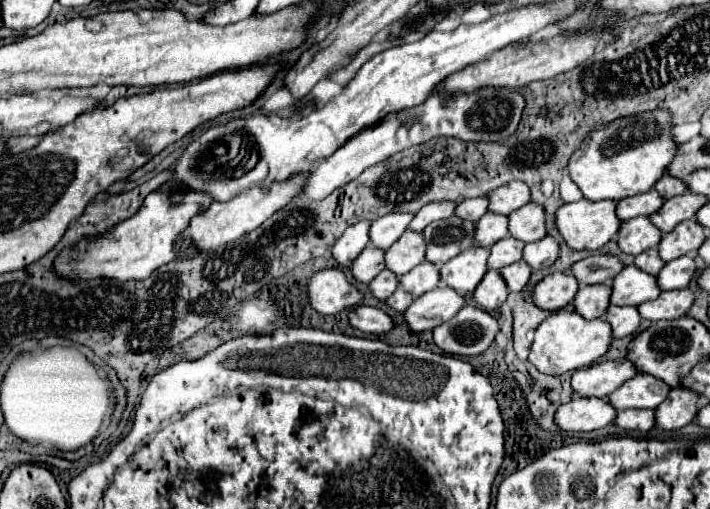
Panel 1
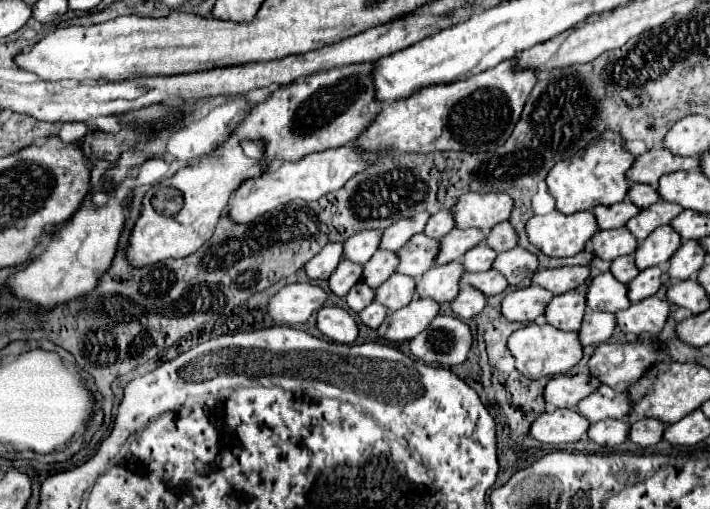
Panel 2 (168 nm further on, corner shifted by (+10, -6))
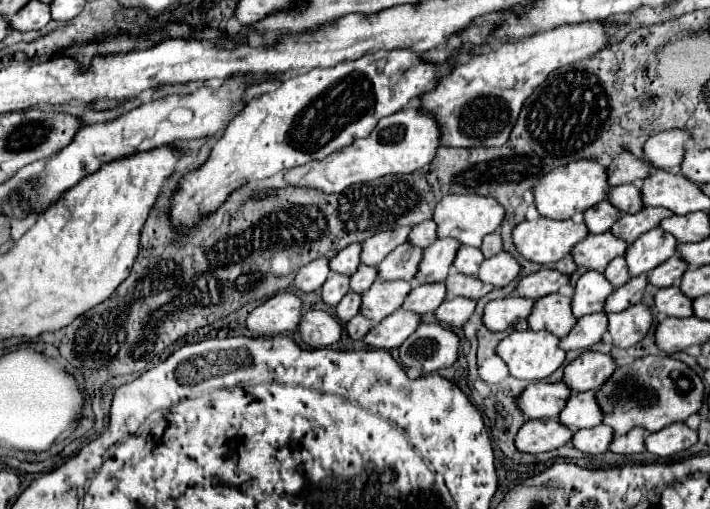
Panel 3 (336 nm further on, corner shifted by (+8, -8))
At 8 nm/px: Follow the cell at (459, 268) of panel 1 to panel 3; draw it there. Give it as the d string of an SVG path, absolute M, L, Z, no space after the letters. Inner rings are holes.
M444 281L430 283L430 285L418 285L410 291L402 309L424 315L424 313L436 311L444 299L446 299L446 283Z

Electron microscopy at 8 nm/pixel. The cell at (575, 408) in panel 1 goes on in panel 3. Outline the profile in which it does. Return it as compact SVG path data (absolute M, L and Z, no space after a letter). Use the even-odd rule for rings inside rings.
M558 417L542 419L542 421L530 419L518 431L516 447L522 453L554 451L554 449L570 443L572 437L574 437L574 431L566 429L566 425L558 425Z

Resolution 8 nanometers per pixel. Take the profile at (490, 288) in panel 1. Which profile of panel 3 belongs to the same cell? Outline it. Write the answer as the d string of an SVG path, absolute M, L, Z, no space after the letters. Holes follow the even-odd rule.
M452 297L438 307L436 319L448 327L462 327L470 319L474 309L476 309L476 301L470 301L466 297Z

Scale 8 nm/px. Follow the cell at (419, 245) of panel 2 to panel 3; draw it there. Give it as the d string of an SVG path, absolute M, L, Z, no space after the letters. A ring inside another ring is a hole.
M410 243L396 247L378 265L378 275L386 281L394 281L394 279L412 281L414 275L418 273L418 265L422 261L422 251L424 249L418 249L416 245L410 245Z

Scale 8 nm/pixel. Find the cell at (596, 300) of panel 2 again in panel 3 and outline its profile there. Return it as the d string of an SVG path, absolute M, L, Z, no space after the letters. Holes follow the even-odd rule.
M586 271L574 289L572 311L576 317L584 317L588 313L602 313L606 305L606 297L614 291L610 281L598 271Z

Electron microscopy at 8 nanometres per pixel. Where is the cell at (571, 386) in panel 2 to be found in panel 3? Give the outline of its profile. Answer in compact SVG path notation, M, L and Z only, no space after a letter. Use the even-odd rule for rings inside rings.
M530 383L526 391L518 397L518 407L528 419L544 419L558 417L562 405L566 405L566 397L570 397L570 387L560 383Z

